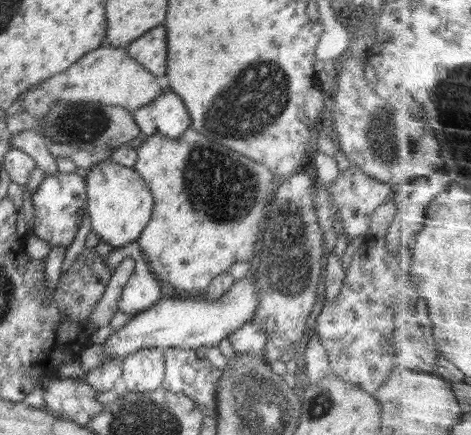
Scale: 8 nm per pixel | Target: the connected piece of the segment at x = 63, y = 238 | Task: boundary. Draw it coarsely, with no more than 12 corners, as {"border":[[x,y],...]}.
{"border":[[82,171],[45,176],[31,232],[69,246],[87,211]]}

